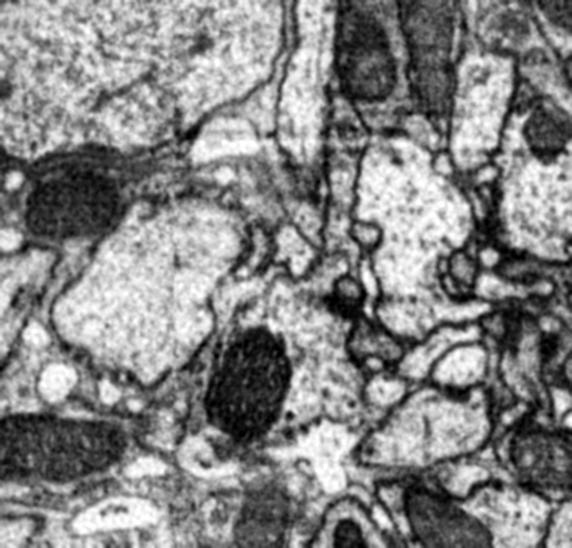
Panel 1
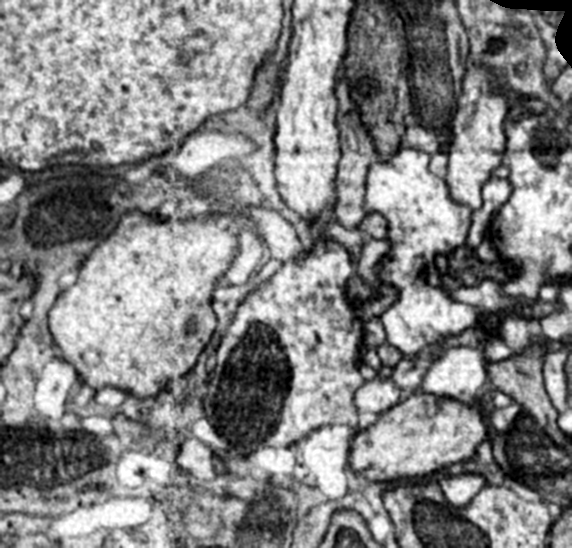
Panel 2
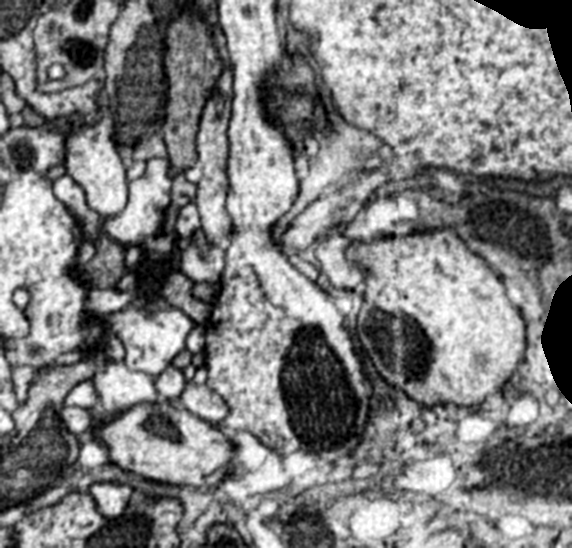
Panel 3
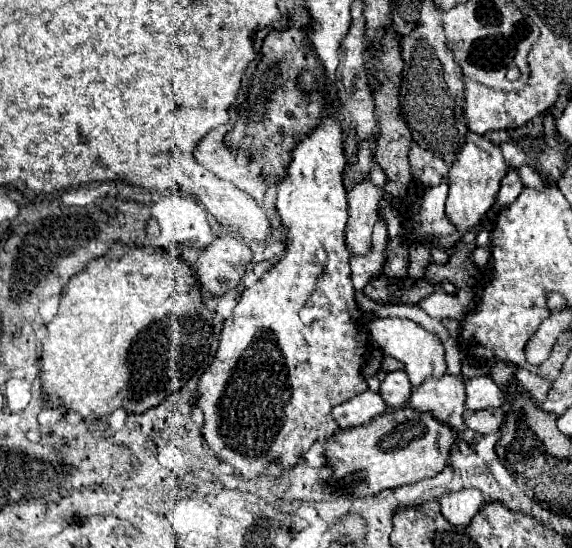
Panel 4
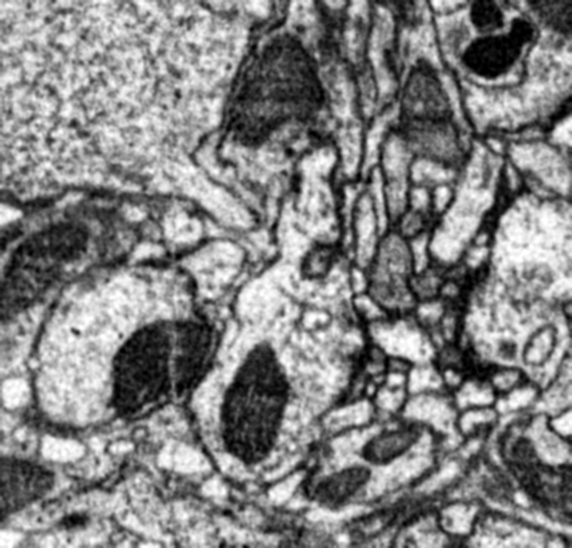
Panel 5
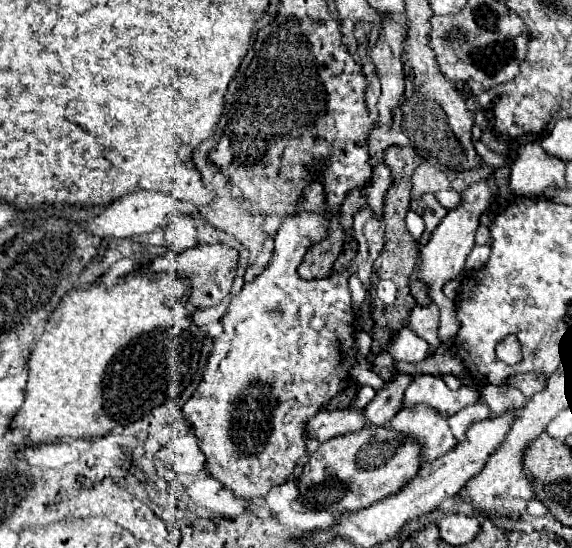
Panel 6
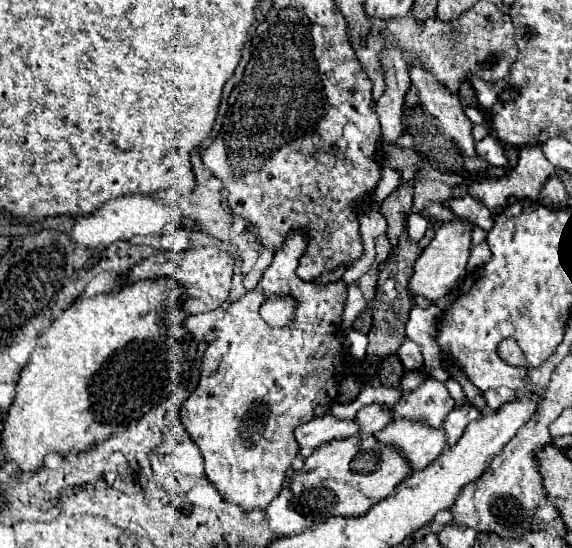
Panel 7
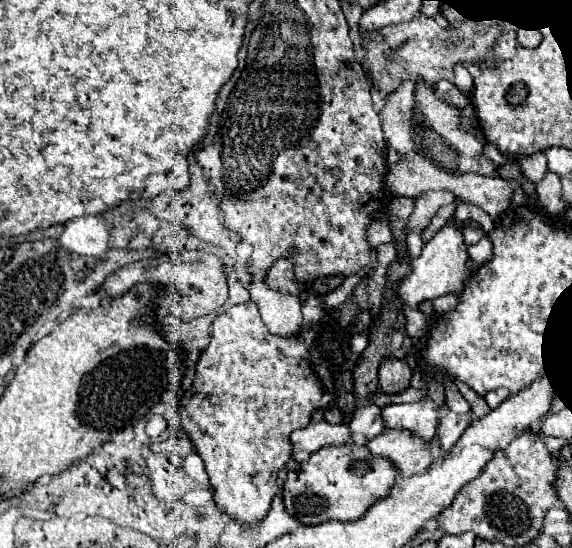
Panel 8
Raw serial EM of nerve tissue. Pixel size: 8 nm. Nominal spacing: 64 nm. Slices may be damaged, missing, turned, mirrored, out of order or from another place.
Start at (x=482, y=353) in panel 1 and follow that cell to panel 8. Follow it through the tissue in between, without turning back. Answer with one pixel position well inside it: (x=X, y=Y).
(x=410, y=457)

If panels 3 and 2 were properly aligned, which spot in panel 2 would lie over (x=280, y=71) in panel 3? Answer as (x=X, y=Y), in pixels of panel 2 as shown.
(x=291, y=71)

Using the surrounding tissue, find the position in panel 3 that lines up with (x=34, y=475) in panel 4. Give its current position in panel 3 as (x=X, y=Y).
(x=537, y=475)

